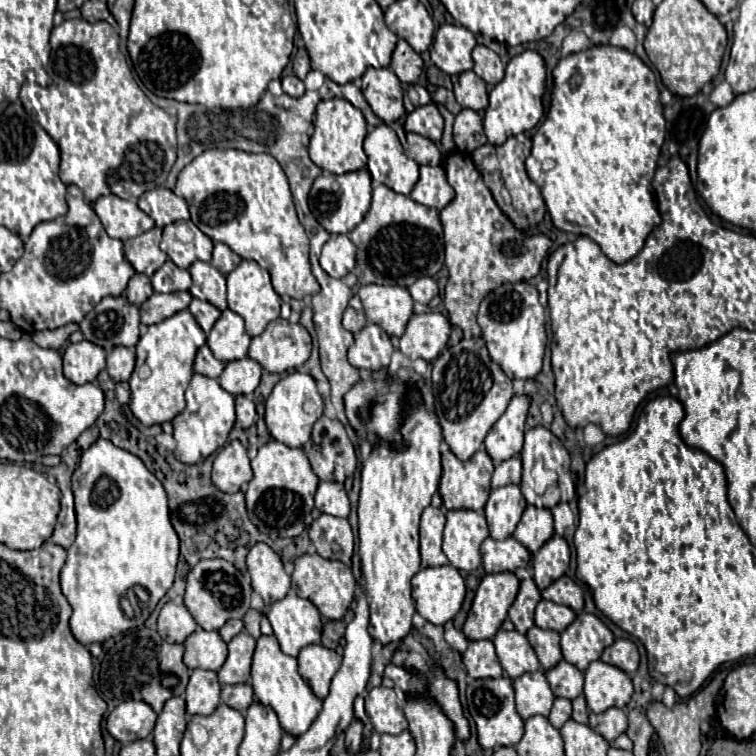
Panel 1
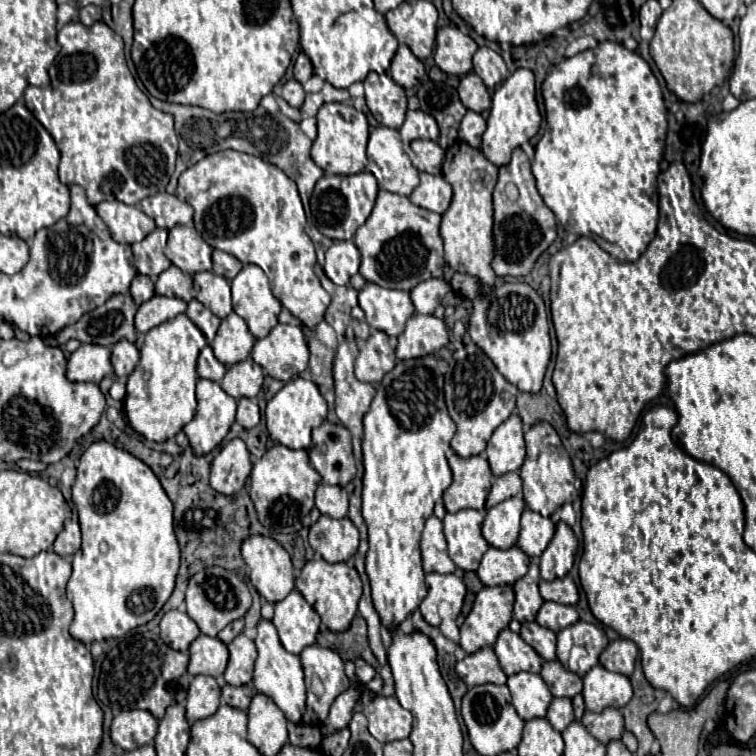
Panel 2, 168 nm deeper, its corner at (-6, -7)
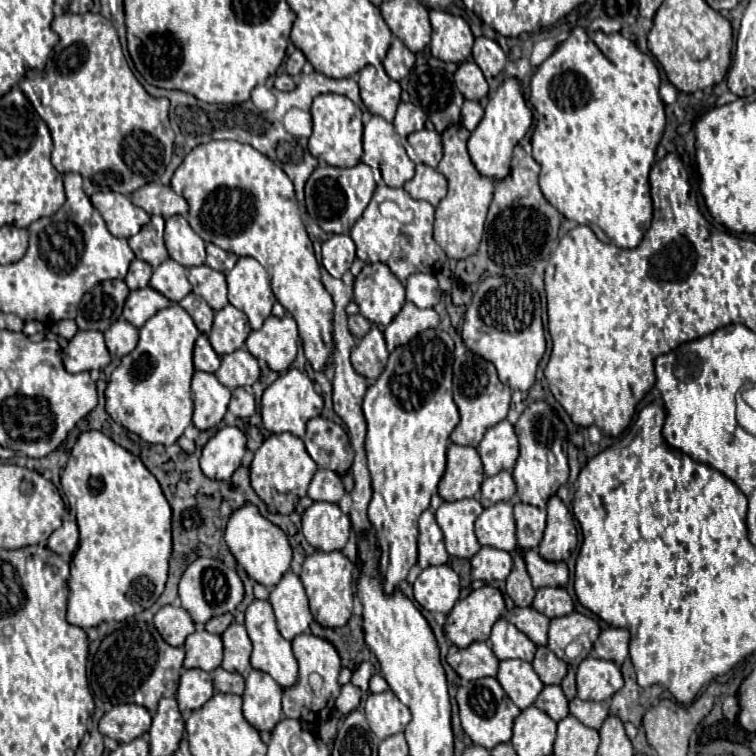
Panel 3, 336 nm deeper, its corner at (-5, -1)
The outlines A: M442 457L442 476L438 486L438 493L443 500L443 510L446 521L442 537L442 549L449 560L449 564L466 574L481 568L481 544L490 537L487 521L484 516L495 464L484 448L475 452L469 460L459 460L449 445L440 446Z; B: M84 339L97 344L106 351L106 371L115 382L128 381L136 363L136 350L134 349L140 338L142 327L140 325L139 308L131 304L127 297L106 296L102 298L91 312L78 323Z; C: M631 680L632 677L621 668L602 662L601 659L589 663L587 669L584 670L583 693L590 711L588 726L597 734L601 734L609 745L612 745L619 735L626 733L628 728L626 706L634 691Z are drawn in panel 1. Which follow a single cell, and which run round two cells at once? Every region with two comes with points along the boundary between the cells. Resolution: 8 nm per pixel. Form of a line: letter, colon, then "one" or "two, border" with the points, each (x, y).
A: two, border (445, 511), (448, 509), (465, 508), (482, 512)
B: two, border (133, 347), (116, 346), (106, 351)
C: two, border (625, 709), (611, 706), (599, 712), (590, 711)

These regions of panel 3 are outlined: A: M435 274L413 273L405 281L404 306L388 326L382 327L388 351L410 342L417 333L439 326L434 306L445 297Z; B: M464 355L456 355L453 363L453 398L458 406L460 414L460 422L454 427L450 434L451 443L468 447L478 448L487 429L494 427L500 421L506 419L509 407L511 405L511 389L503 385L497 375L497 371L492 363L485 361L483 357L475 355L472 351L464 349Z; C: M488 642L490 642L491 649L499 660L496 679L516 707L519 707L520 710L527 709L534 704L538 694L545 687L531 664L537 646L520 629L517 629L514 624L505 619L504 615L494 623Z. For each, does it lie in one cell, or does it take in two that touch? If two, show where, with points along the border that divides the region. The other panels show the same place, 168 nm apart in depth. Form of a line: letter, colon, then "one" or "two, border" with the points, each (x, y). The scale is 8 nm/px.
A: two, border (407, 301), (409, 300), (421, 308), (433, 308)
B: one
C: two, border (499, 661), (505, 658), (521, 658), (530, 662)

